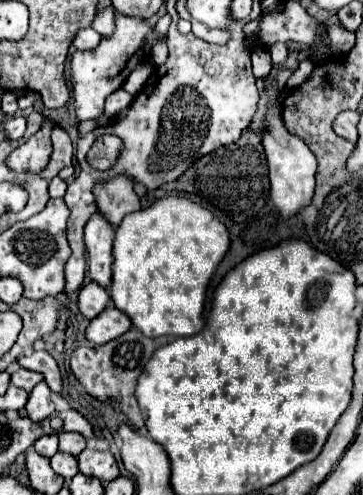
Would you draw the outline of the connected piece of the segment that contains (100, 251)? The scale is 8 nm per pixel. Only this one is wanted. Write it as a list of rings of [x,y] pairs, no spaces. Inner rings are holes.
[[[97,213],[85,227],[85,245],[89,251],[89,277],[101,287],[111,285],[115,227]]]

